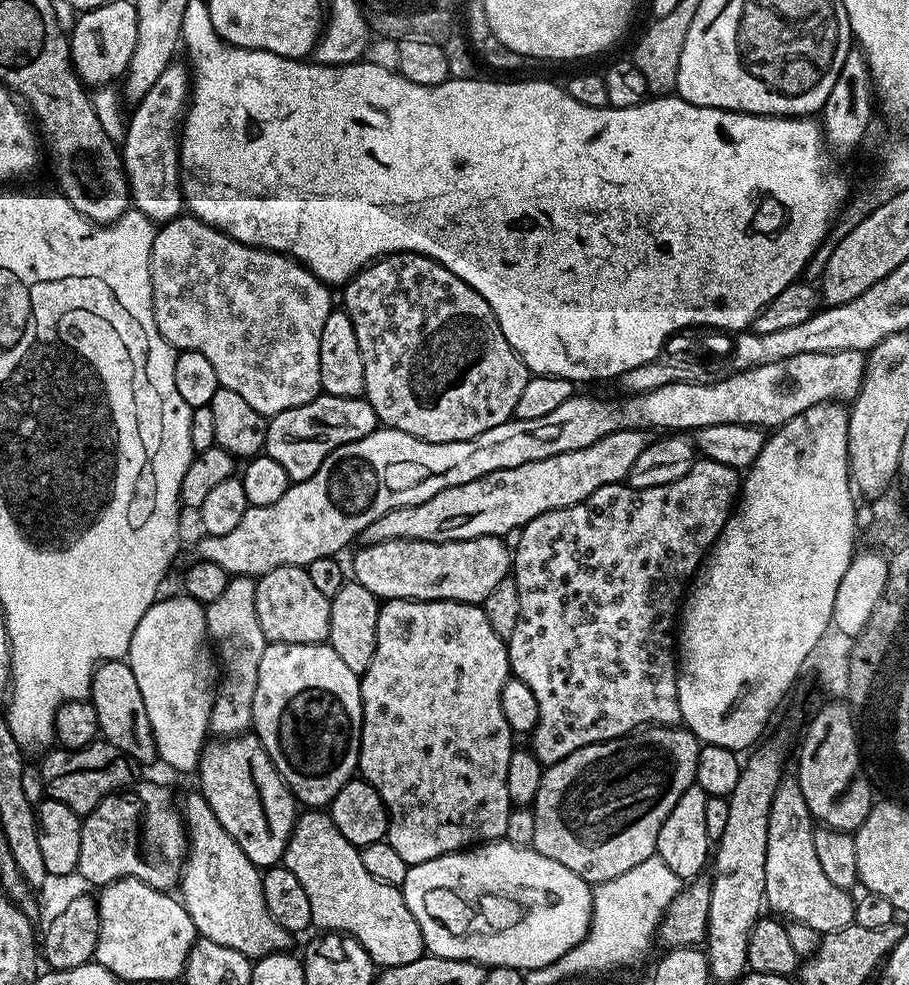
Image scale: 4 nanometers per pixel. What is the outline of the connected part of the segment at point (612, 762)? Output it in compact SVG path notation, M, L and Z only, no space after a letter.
M649 726L617 740L604 740L582 750L574 750L562 762L547 765L542 786L531 805L534 814L534 838L530 845L538 854L562 862L566 870L574 870L578 878L595 886L634 870L638 862L656 855L658 830L666 822L666 814L674 810L674 802L696 779L701 743L683 726Z

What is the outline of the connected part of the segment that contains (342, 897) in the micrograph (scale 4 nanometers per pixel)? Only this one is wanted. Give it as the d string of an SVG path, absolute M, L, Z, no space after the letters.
M304 810L297 815L282 864L283 867L289 868L294 878L298 878L298 882L302 882L302 887L306 889L306 894L310 898L313 925L324 932L339 932L345 936L353 936L366 950L366 954L370 954L373 965L381 969L406 966L406 962L414 962L419 956L425 955L422 930L418 922L414 922L410 906L406 906L403 891L386 882L378 882L378 878L368 873L366 866L362 866L360 849L346 842L346 838L342 838L338 826L334 826L327 811Z

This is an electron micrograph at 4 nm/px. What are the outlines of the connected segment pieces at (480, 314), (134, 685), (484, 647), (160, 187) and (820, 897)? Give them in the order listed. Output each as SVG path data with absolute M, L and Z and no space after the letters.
M391 252L389 256L381 256L375 262L361 270L357 276L353 276L347 284L343 285L344 304L343 311L348 313L350 322L354 322L354 335L358 338L358 346L362 350L362 362L366 370L366 386L364 387L363 399L368 401L374 410L377 421L385 428L402 430L419 440L425 440L431 444L441 444L442 442L458 442L459 440L469 440L494 426L502 426L502 422L513 419L518 406L518 398L522 390L526 387L526 382L530 375L526 367L517 356L516 352L506 342L506 334L502 334L502 326L498 326L498 318L494 310L458 274L446 270L436 260L431 260L429 256L423 256L417 252Z
M107 660L96 668L96 673L92 675L92 691L90 699L94 710L98 710L98 726L100 736L108 743L118 746L137 765L144 766L151 760L157 759L156 743L154 742L154 730L150 726L150 718L146 715L146 705L142 703L142 693L138 691L138 681L134 679L134 670L124 660Z
M390 600L381 603L374 658L360 676L362 730L358 772L363 780L374 786L374 790L378 790L382 802L388 807L387 842L394 846L394 850L398 850L399 856L408 865L430 862L451 852L501 839L506 834L506 818L514 807L512 799L506 794L506 766L510 766L510 754L514 750L514 733L506 722L506 714L502 714L502 686L506 686L508 679L508 645L504 638L494 632L481 605L453 600Z
M173 62L162 70L158 82L150 86L144 97L135 101L133 110L126 120L120 157L124 159L124 173L128 176L128 188L132 191L135 211L146 214L152 223L159 226L169 224L185 211L184 186L180 182L180 129L184 113L190 103L190 72L183 63Z
M799 779L780 781L770 806L770 826L766 834L766 886L764 899L780 918L810 926L815 932L837 932L853 923L854 900L845 889L826 878L818 854L814 854L814 821L802 798Z

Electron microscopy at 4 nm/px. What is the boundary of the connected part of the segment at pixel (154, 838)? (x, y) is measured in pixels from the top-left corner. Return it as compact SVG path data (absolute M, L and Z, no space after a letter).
M137 783L123 794L102 798L82 820L82 847L78 853L76 872L95 886L112 884L115 880L141 880L152 888L172 890L180 883L180 873L188 855L188 833L181 809L172 801L172 792L160 784Z

